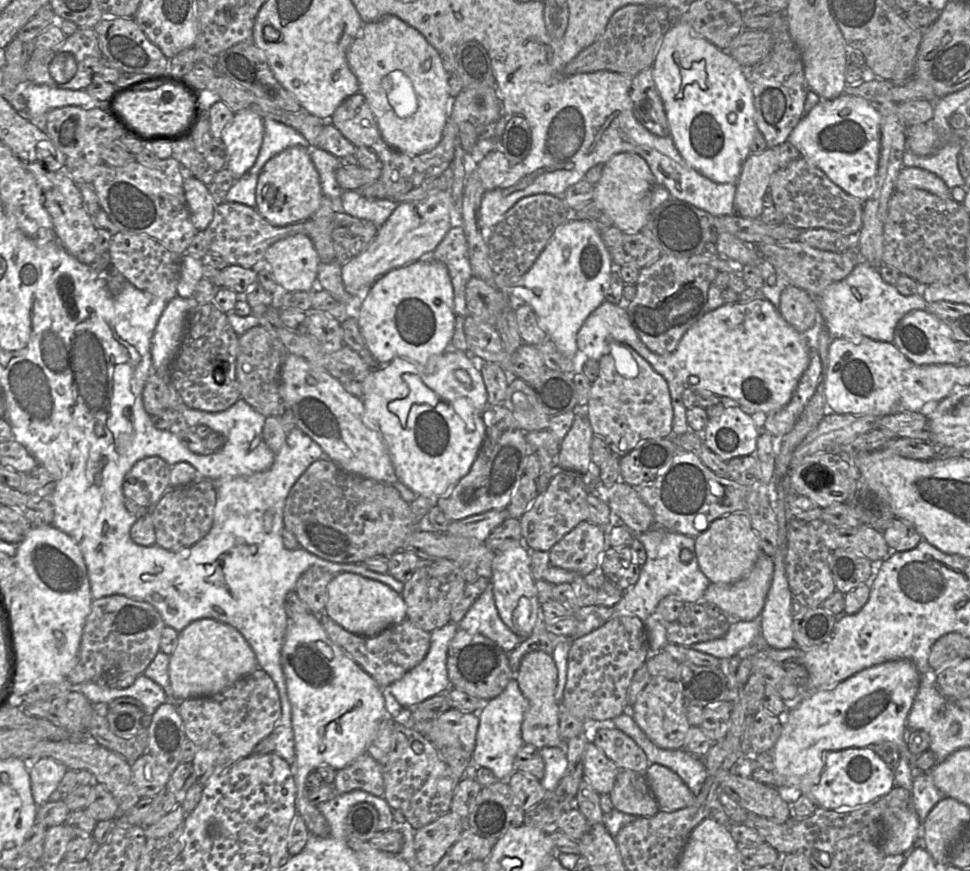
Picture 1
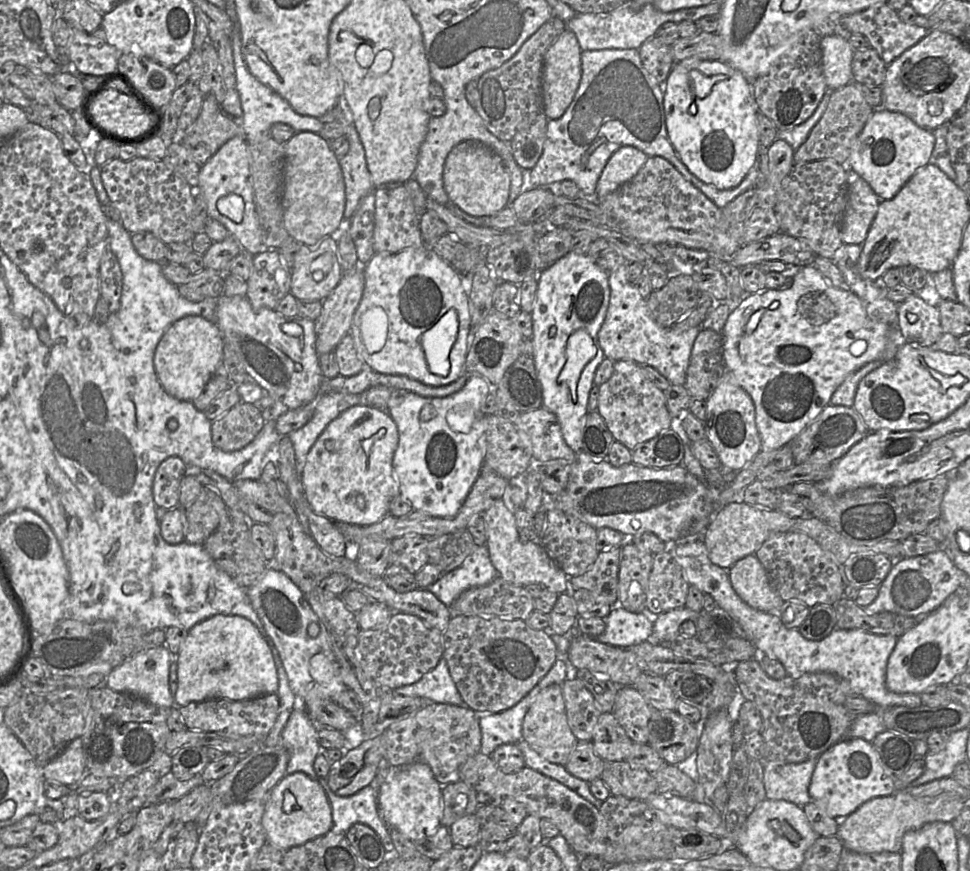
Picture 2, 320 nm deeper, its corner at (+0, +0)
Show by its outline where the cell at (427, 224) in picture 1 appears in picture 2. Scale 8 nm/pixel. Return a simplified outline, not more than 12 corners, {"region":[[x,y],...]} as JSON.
{"region":[[344,272],[315,322],[318,355],[350,332],[364,272]]}

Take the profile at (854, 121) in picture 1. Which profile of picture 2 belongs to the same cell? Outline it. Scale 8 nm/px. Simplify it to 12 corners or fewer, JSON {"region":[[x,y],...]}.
{"region":[[878,110],[847,167],[891,200],[929,163],[933,130]]}

